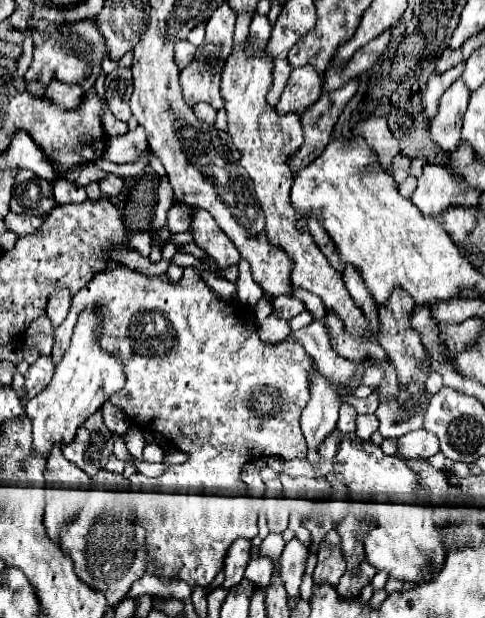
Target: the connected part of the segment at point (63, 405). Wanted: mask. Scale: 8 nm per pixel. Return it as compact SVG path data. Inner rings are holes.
M96 311L82 313L80 321L74 329L74 337L70 347L66 349L50 385L32 397L26 403L26 415L32 421L32 455L40 455L44 459L50 457L54 445L72 443L80 425L94 411L102 407L102 403L116 391L120 391L126 383L122 363L114 359L114 355L106 355L96 343L96 327L100 325L100 317Z

